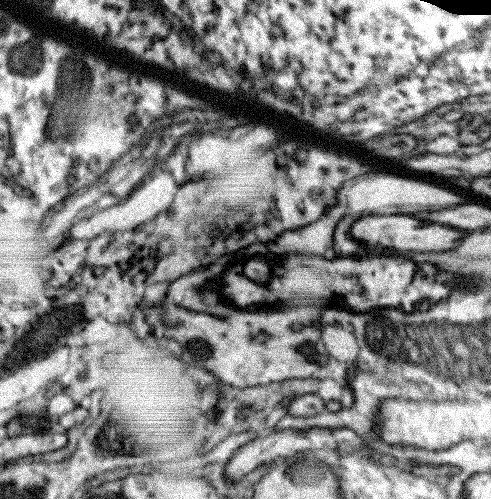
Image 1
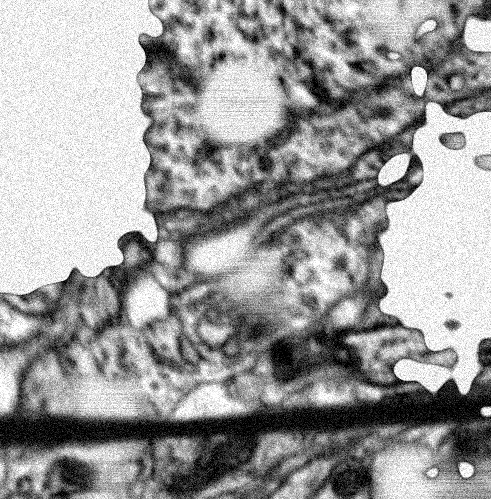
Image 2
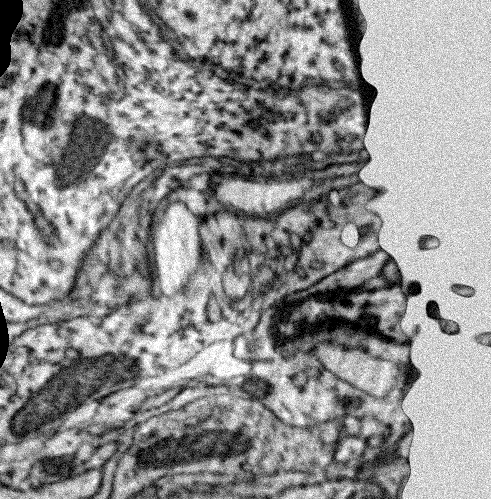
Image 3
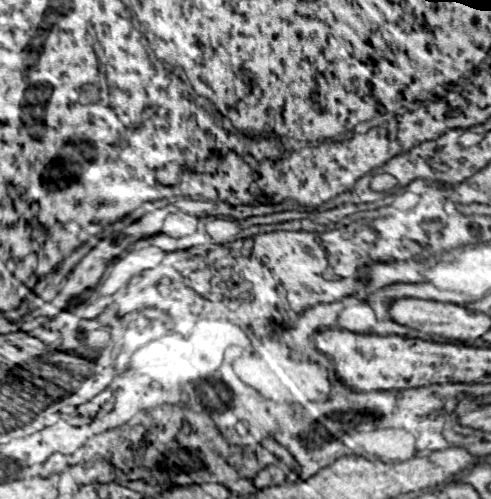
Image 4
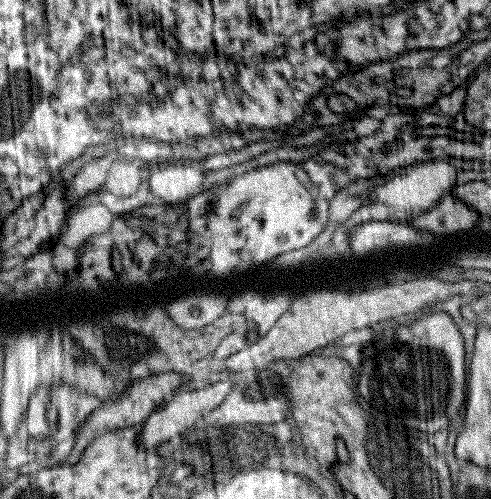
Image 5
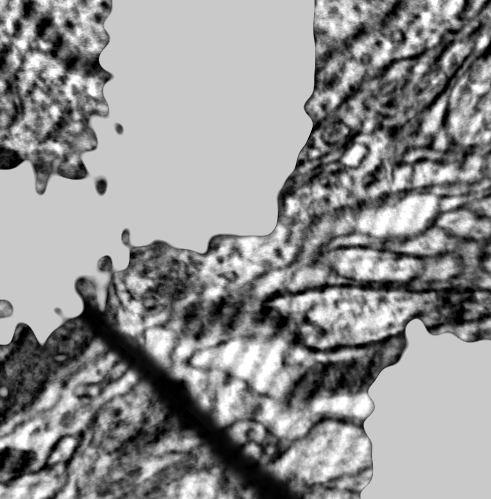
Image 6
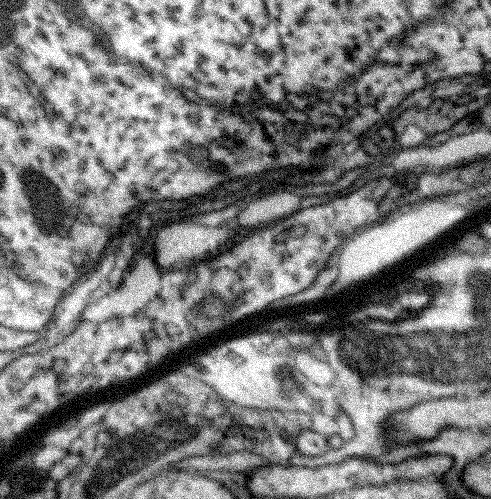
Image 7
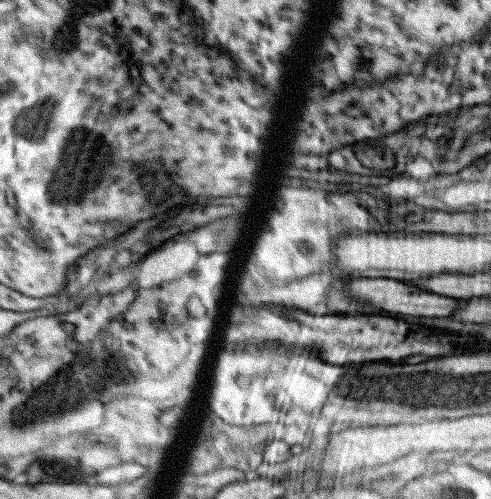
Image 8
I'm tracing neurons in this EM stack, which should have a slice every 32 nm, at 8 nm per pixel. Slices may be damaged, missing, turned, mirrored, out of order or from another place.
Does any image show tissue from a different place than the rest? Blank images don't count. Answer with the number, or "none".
none

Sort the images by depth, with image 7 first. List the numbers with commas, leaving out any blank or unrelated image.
7, 1, 8, 3, 2, 6, 5, 4

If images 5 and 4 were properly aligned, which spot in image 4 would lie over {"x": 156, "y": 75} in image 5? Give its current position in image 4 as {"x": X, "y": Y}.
{"x": 211, "y": 147}

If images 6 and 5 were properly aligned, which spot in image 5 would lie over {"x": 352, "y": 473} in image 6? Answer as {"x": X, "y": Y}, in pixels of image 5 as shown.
{"x": 337, "y": 338}

